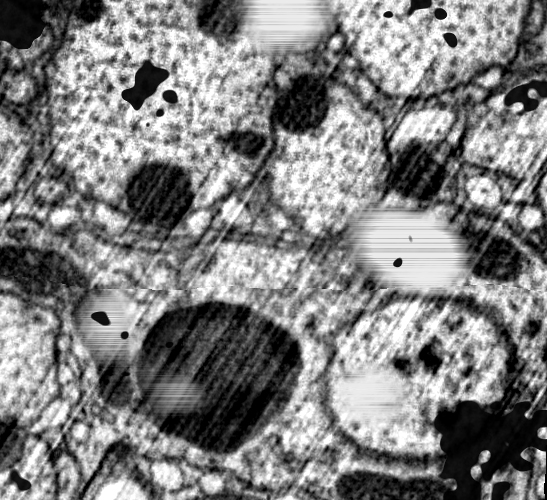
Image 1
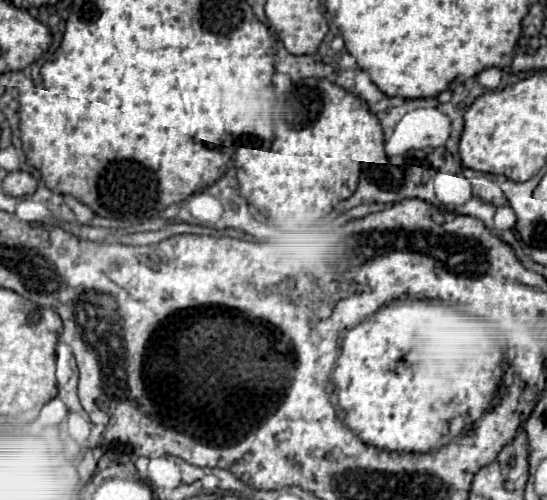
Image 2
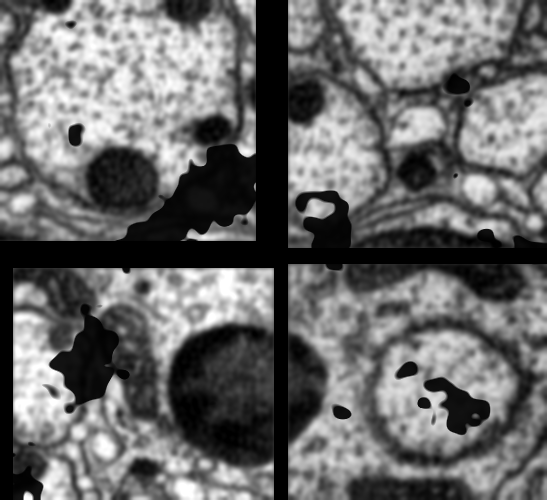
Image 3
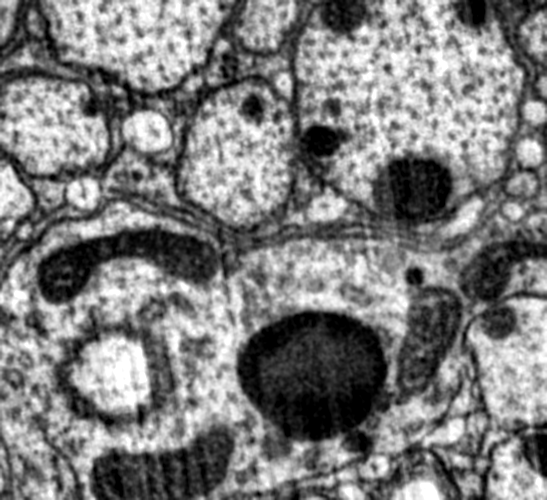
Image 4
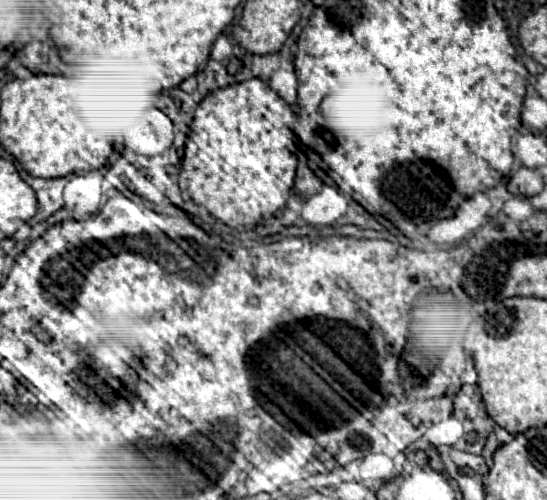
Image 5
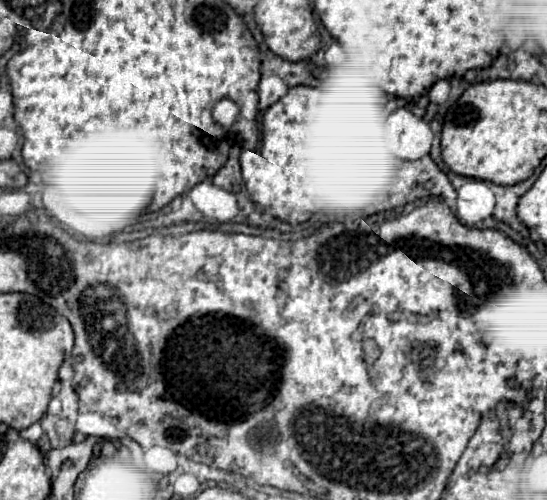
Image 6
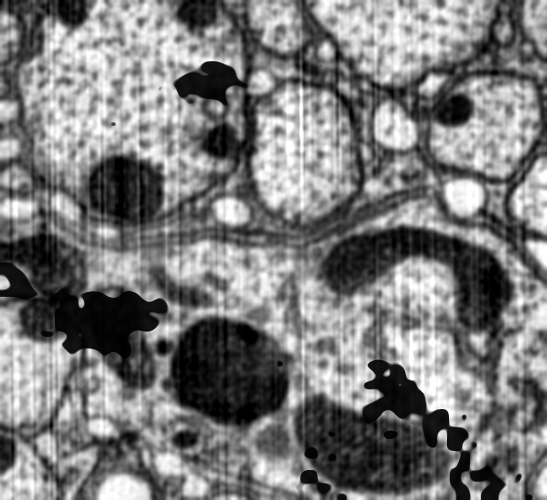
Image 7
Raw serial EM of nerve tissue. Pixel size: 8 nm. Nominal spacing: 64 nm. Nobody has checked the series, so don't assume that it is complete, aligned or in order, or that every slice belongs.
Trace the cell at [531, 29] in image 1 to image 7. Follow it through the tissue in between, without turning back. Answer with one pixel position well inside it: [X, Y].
[502, 31]

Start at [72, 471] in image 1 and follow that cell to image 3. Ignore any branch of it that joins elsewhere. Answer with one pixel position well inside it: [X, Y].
[88, 499]

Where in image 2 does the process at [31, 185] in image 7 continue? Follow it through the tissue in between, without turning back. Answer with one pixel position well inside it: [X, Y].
[20, 185]

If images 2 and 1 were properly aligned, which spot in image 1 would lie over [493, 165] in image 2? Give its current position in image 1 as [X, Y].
[492, 164]

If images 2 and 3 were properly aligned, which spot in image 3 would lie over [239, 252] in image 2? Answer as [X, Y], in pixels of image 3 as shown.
[266, 272]

